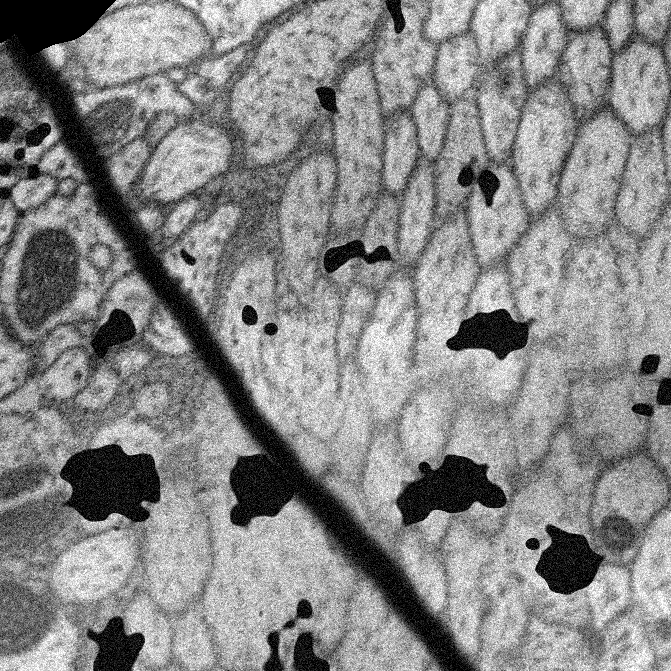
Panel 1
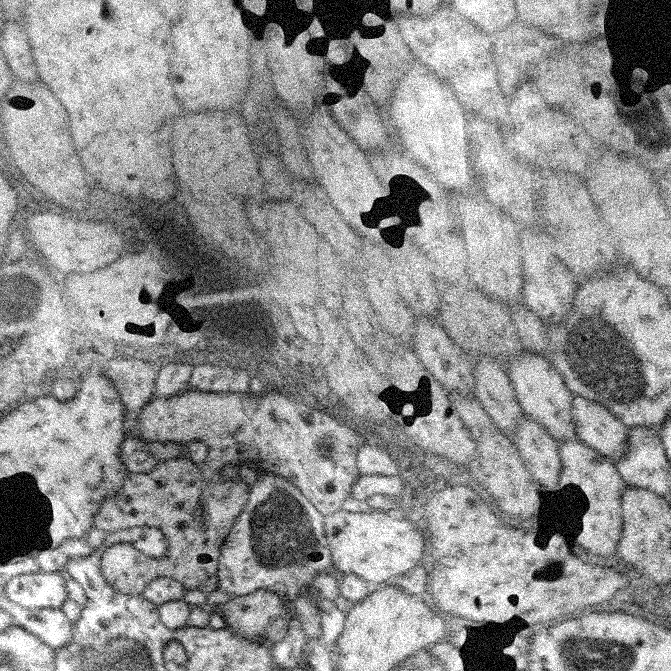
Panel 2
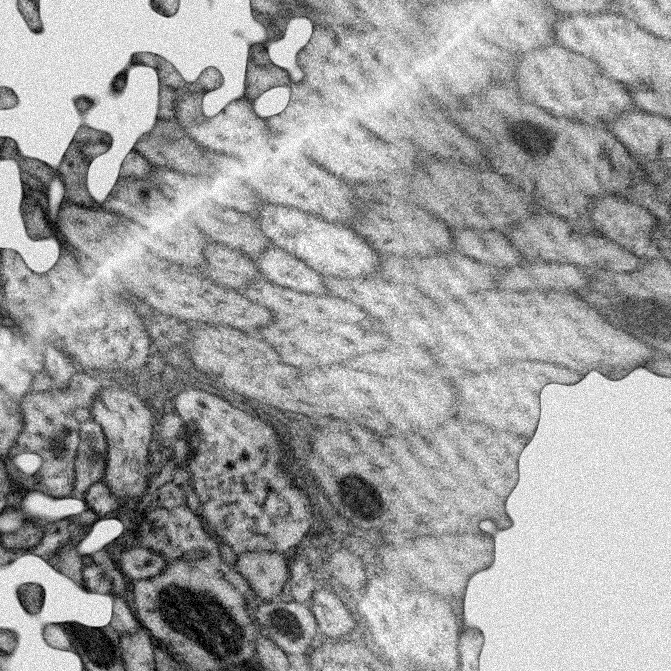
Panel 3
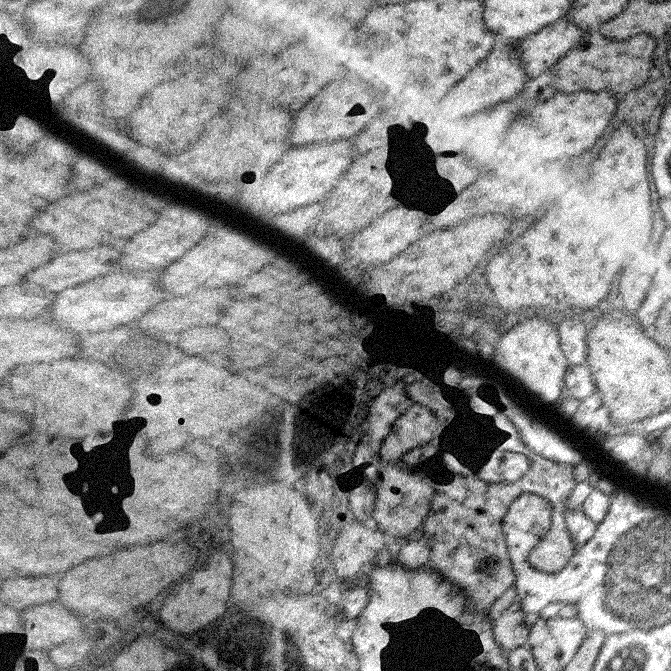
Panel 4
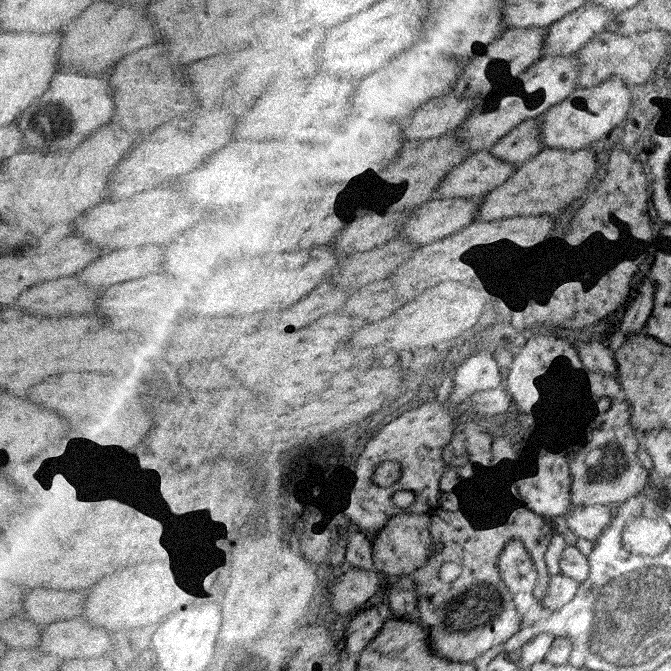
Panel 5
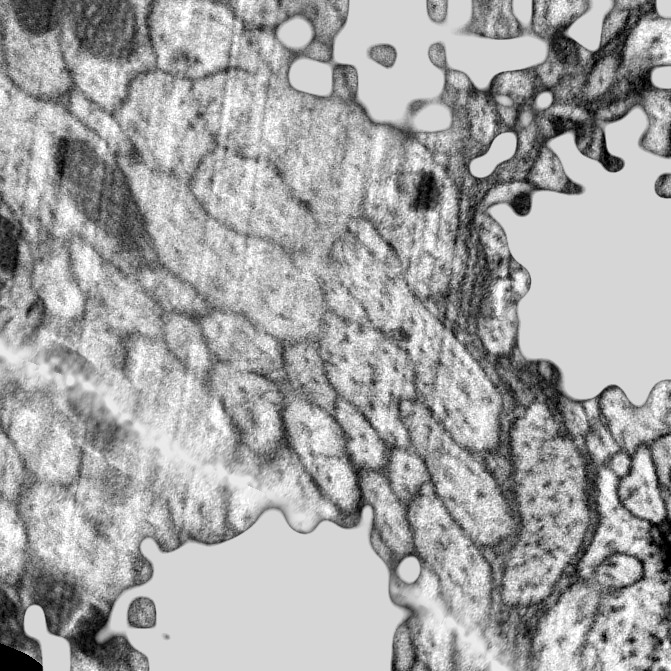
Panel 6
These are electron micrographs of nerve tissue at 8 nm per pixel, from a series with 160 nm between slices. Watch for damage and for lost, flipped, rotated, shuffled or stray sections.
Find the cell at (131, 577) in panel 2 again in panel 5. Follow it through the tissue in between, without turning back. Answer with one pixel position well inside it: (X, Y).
(465, 617)

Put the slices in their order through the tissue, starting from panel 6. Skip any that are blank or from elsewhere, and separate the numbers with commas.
6, 3, 1, 5, 4, 2

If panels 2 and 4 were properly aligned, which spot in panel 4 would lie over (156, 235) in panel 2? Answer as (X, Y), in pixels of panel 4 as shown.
(211, 477)

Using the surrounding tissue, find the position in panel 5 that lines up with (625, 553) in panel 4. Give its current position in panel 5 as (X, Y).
(605, 599)

